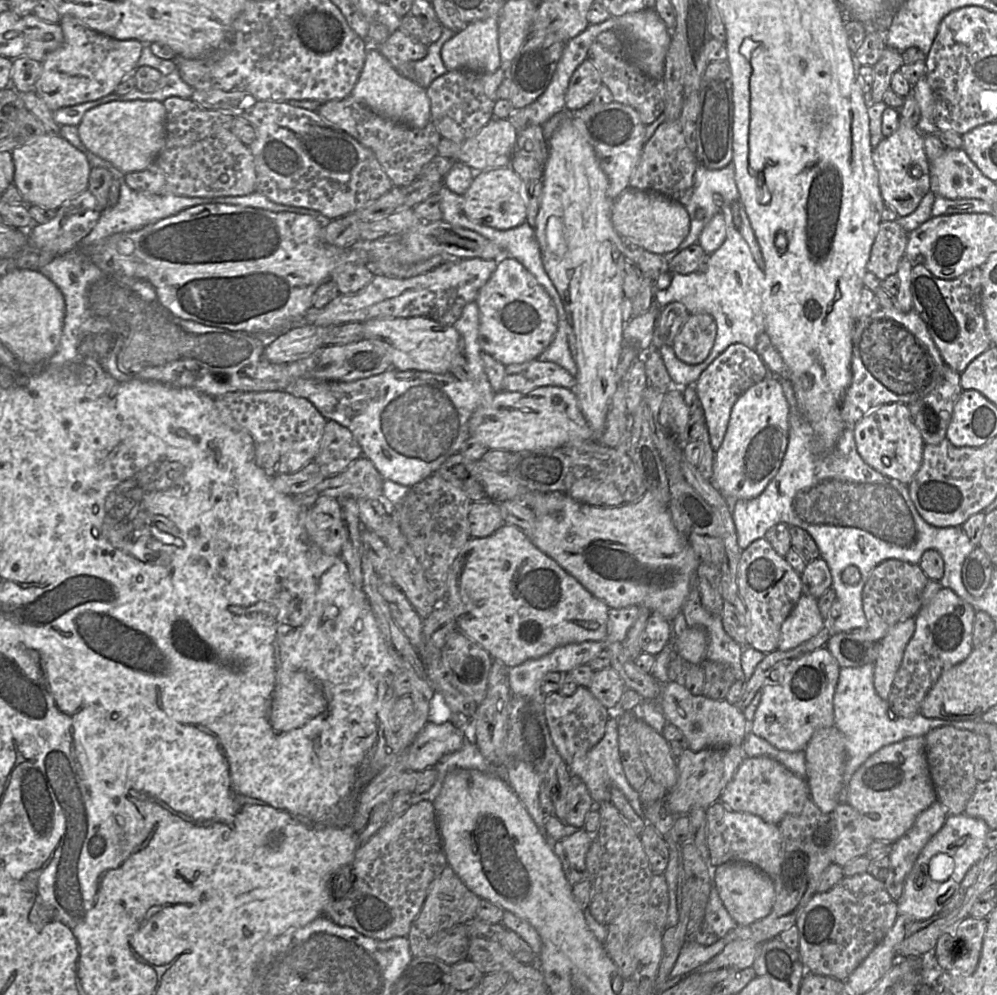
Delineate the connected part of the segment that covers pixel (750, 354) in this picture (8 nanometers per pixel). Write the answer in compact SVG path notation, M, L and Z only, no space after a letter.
M741 343L731 344L702 372L695 383L696 391L704 412L710 443L715 452L723 442L735 402L746 390L769 374L757 352Z

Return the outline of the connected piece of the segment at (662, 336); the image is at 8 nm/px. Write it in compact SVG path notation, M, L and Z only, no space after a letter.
M672 302L664 306L657 318L655 326L655 345L659 348L662 344L672 346L674 338L686 322L690 312L681 302Z

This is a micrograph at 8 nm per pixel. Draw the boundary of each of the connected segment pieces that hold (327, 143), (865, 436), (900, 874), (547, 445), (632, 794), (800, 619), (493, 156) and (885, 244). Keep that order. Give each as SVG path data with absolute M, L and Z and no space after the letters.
M195 89L191 99L206 109L223 110L241 117L255 128L256 139L249 147L256 167L256 191L278 204L312 209L325 219L333 220L379 199L393 187L374 153L346 132L335 128L318 111L299 108L285 101L261 100L241 90Z
M882 405L865 415L853 426L857 451L861 458L877 472L908 486L919 470L925 442L915 426L908 405Z
M937 800L920 813L906 834L894 842L888 855L890 858L889 873L884 881L885 888L894 901L900 899L905 880L920 852L942 828L948 816L946 807Z
M541 386L526 393L507 390L495 392L488 405L479 407L473 413L469 420L469 430L471 437L475 437L489 450L500 449L511 453L554 449L571 440L597 440L608 447L617 446L607 444L602 439L607 431L607 419L604 431L595 435L580 409L575 391L560 386Z
M613 713L606 723L605 734L600 742L584 757L569 763L568 768L572 776L580 777L586 784L595 806L604 801L610 801L610 789L616 787L623 792L637 815L642 818L644 817L643 805L640 801L639 792L631 787L623 770L618 746L617 719Z
M803 593L781 626L777 650L788 651L808 641L821 631L825 622L818 608L818 599Z
M493 117L479 132L463 142L442 139L438 154L454 158L473 171L509 166L518 131L509 119Z
M882 221L871 248L867 270L881 282L896 274L908 240L909 233L896 221Z

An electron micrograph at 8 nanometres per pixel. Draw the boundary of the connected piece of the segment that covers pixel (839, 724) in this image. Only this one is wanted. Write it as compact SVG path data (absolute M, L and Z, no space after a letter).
M873 663L861 667L840 668L833 705L834 725L845 738L847 754L843 787L838 796L839 804L846 801L848 784L852 775L870 756L881 748L910 737L925 737L931 730L942 726L952 726L957 729L973 731L976 723L974 720L952 721L927 718L921 713L908 718L894 717L890 713L887 700L880 698L875 690Z

